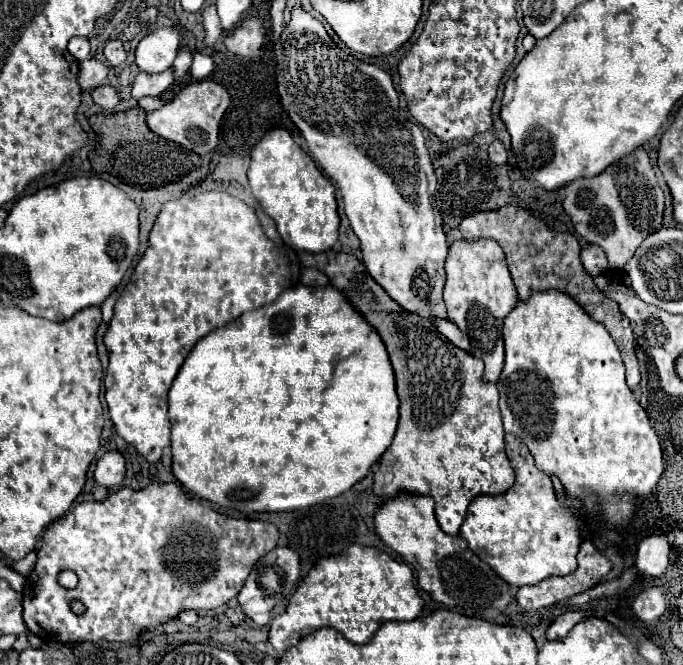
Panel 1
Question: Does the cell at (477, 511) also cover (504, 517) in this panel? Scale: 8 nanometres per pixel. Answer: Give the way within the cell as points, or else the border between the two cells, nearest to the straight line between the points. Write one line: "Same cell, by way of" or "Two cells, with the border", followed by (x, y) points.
Same cell, by way of (491, 518)

